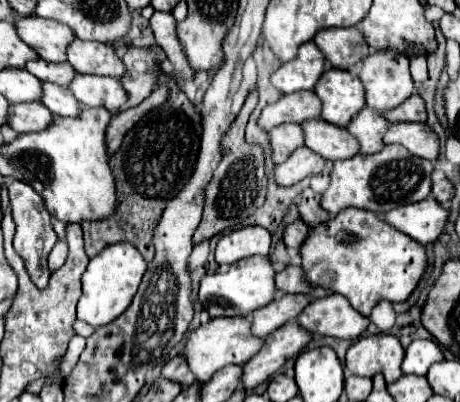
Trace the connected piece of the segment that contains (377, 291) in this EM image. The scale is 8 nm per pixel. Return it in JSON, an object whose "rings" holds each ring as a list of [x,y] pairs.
{"rings":[[[345,208],[335,218],[311,228],[309,238],[301,246],[301,258],[305,276],[311,284],[343,294],[351,302],[351,306],[363,316],[369,316],[375,304],[379,304],[381,300],[405,302],[427,270],[427,250],[423,244],[411,240],[411,236],[399,232],[397,228],[391,228],[375,212],[361,208]]]}

